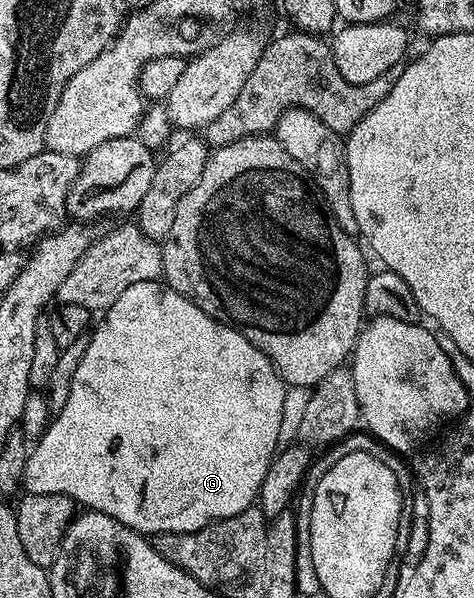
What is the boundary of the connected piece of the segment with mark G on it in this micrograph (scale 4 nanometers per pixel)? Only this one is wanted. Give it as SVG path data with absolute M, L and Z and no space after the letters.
M159 280L134 283L134 287L126 287L126 291L118 295L112 306L103 310L101 317L104 318L100 326L98 321L88 337L86 355L82 355L82 363L78 363L78 371L74 371L74 383L70 383L70 399L66 399L66 407L62 407L62 411L49 420L48 428L38 443L31 446L24 468L23 488L28 493L38 495L66 495L77 506L93 513L110 515L118 519L118 523L145 535L198 531L210 523L253 508L260 495L262 479L266 479L266 471L278 452L278 427L282 427L286 382L281 379L270 359L258 351L250 339L241 335L239 329L206 315L202 307Z

